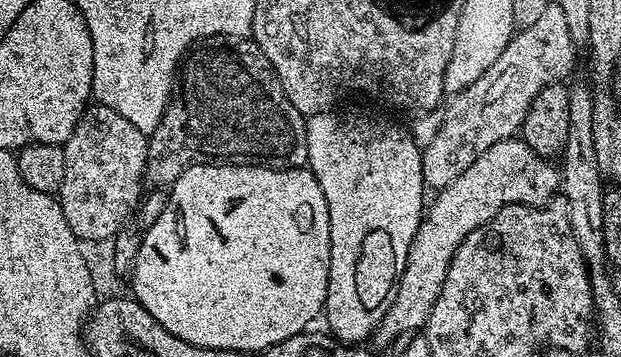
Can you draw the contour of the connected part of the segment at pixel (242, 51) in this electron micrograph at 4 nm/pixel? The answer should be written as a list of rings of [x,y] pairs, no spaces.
[[[205,37],[191,44],[183,56],[162,121],[148,135],[145,180],[153,188],[168,189],[186,169],[207,163],[272,167],[275,171],[307,168],[305,122],[251,38]]]

